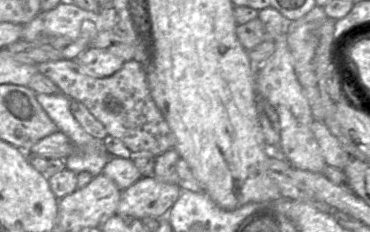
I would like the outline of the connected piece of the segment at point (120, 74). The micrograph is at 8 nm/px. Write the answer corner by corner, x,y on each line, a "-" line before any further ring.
74,59
47,61
36,67
38,72
54,82
63,94
84,104
91,114
104,125
108,135
120,139
133,154
149,152
158,156
175,147
175,137
151,97
146,74
139,62
126,61
118,72
105,78
96,78
84,73

